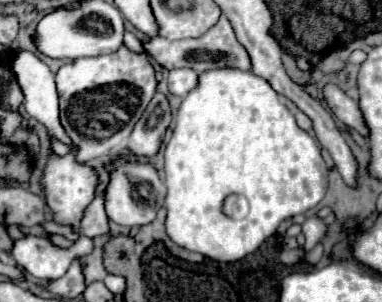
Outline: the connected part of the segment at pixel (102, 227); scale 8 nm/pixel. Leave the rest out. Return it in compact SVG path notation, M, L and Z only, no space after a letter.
M97 187L95 199L93 203L89 203L89 207L85 209L85 215L81 217L81 227L79 233L85 237L95 237L95 235L103 235L109 231L107 225L107 215L105 215L105 207L103 207L103 187Z

